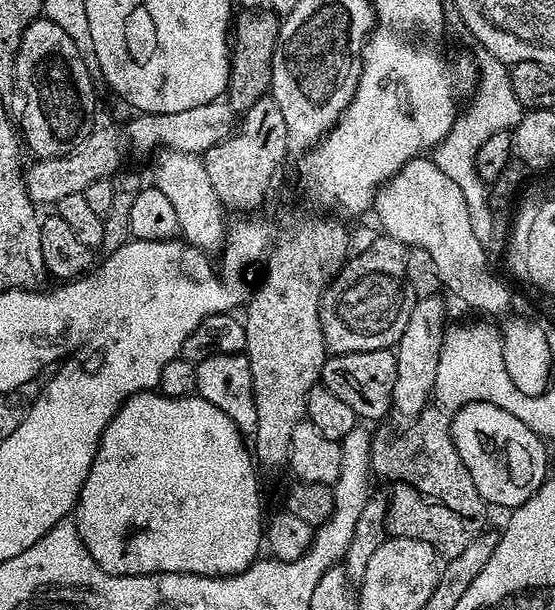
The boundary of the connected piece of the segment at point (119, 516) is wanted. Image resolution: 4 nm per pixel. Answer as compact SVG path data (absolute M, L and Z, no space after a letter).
M157 390L141 391L132 397L128 397L122 402L118 412L112 417L112 421L104 429L104 433L98 442L98 452L92 461L92 469L88 469L88 477L84 481L84 485L78 494L78 501L76 504L76 522L78 524L78 532L84 541L84 545L88 549L88 553L92 557L92 561L96 561L96 565L100 565L100 569L104 569L113 575L163 575L164 573L180 573L181 575L235 575L244 569L252 566L255 559L259 558L260 552L264 547L264 515L262 519L262 499L258 496L258 475L256 470L255 460L252 458L251 448L244 440L243 432L238 430L237 425L232 422L224 413L220 413L220 409L216 409L216 405L212 405L212 401L204 401L201 395L195 393L192 395L185 395L184 397L168 397L159 393Z

